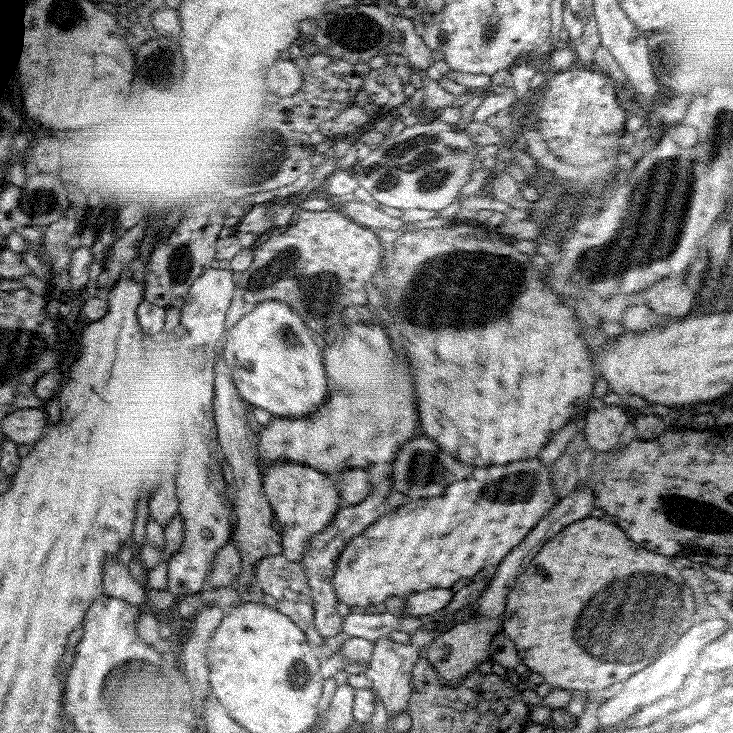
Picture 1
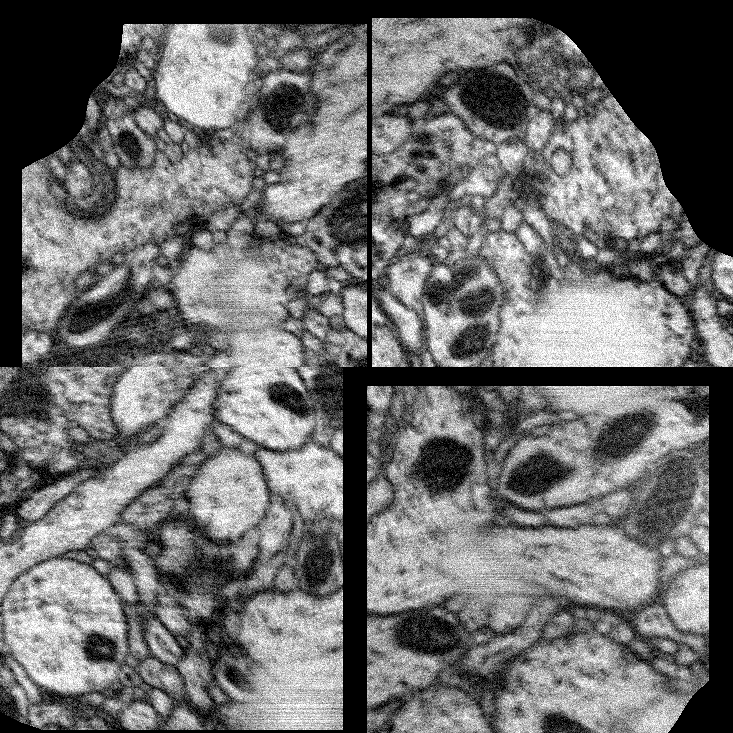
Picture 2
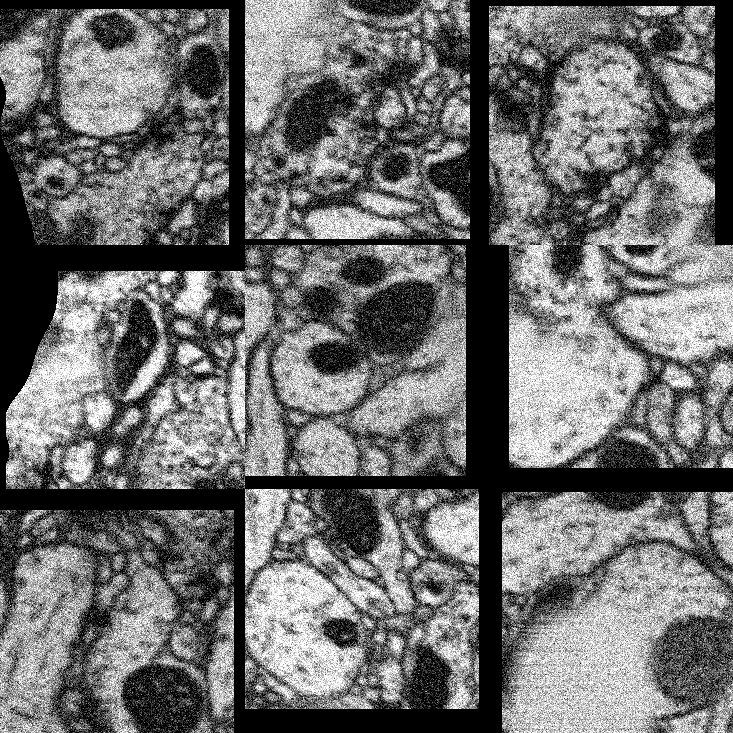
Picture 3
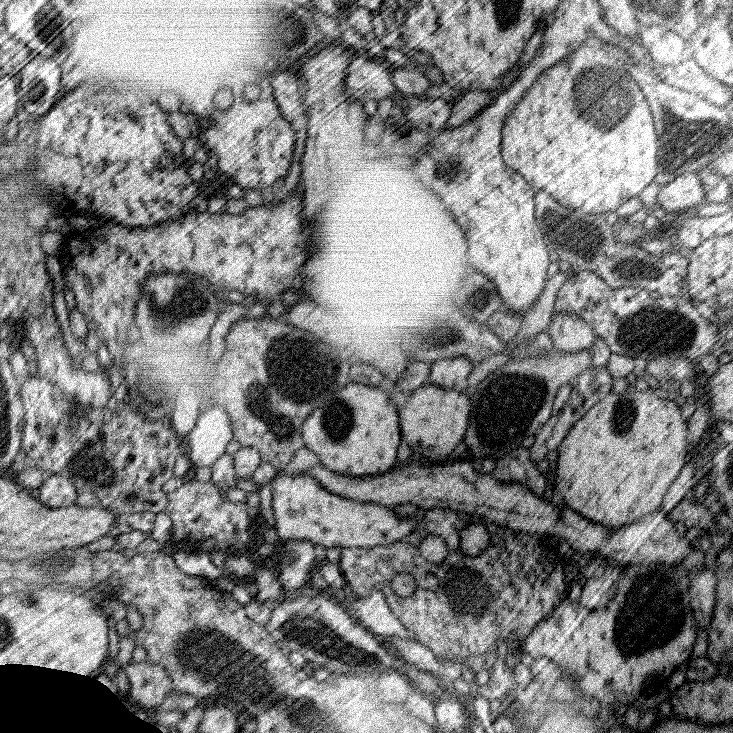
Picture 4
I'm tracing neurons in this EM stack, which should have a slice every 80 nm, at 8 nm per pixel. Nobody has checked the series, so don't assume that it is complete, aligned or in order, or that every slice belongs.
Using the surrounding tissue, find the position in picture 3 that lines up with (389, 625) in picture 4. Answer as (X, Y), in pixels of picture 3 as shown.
(156, 413)

